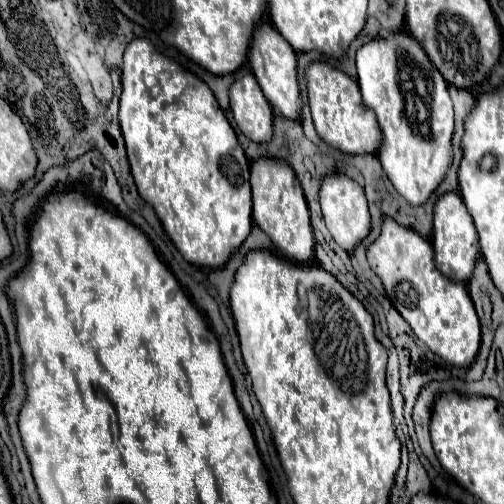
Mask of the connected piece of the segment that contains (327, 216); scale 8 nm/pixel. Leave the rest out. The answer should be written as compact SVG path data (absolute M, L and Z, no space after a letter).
M330 173L322 179L320 185L320 207L324 213L324 221L328 231L332 233L334 241L346 249L352 251L358 241L362 241L370 233L370 215L368 215L368 203L362 187L350 179L344 173Z

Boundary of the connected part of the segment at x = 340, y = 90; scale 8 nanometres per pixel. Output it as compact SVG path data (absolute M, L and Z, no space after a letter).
M314 61L306 69L306 85L312 119L320 139L326 145L352 155L374 153L378 149L380 143L378 121L374 119L374 113L362 103L360 87L350 75L324 61Z

